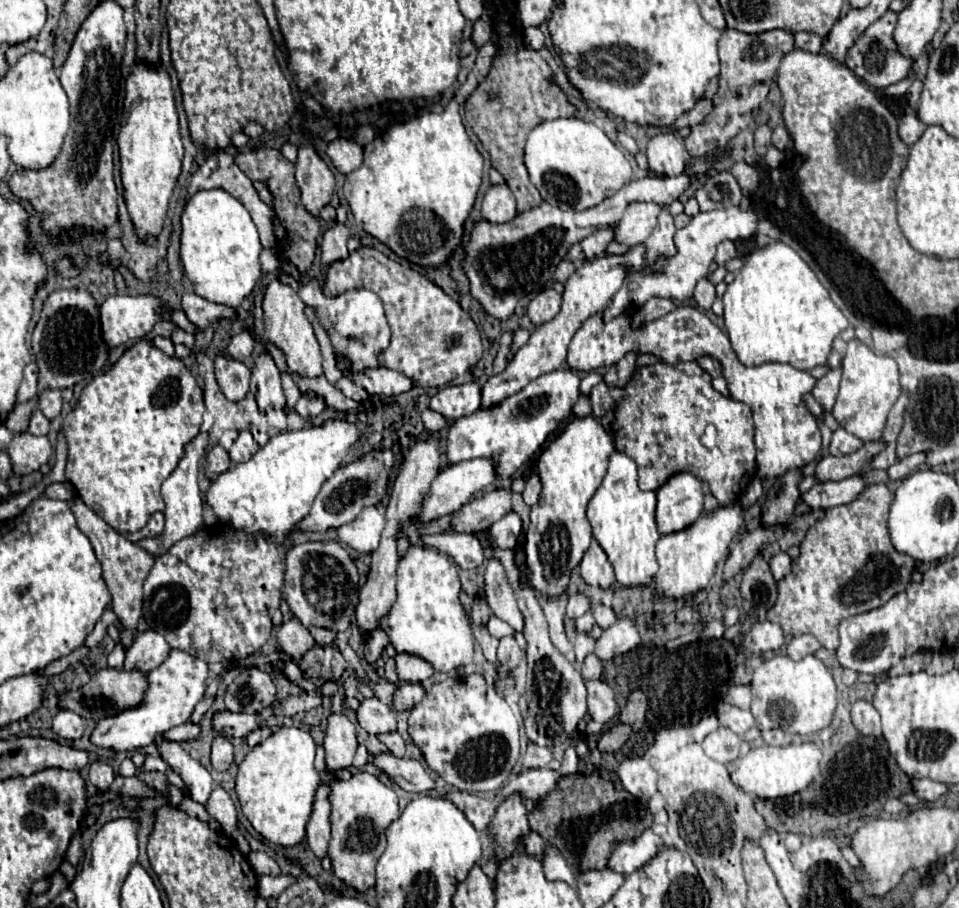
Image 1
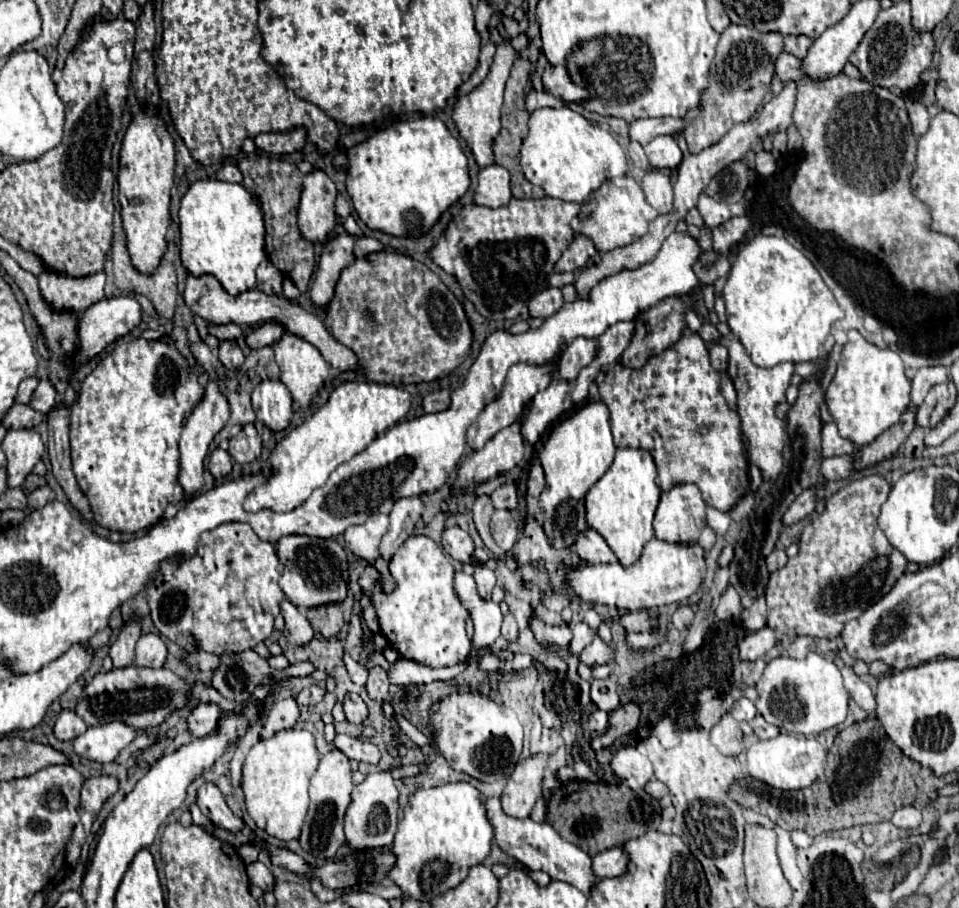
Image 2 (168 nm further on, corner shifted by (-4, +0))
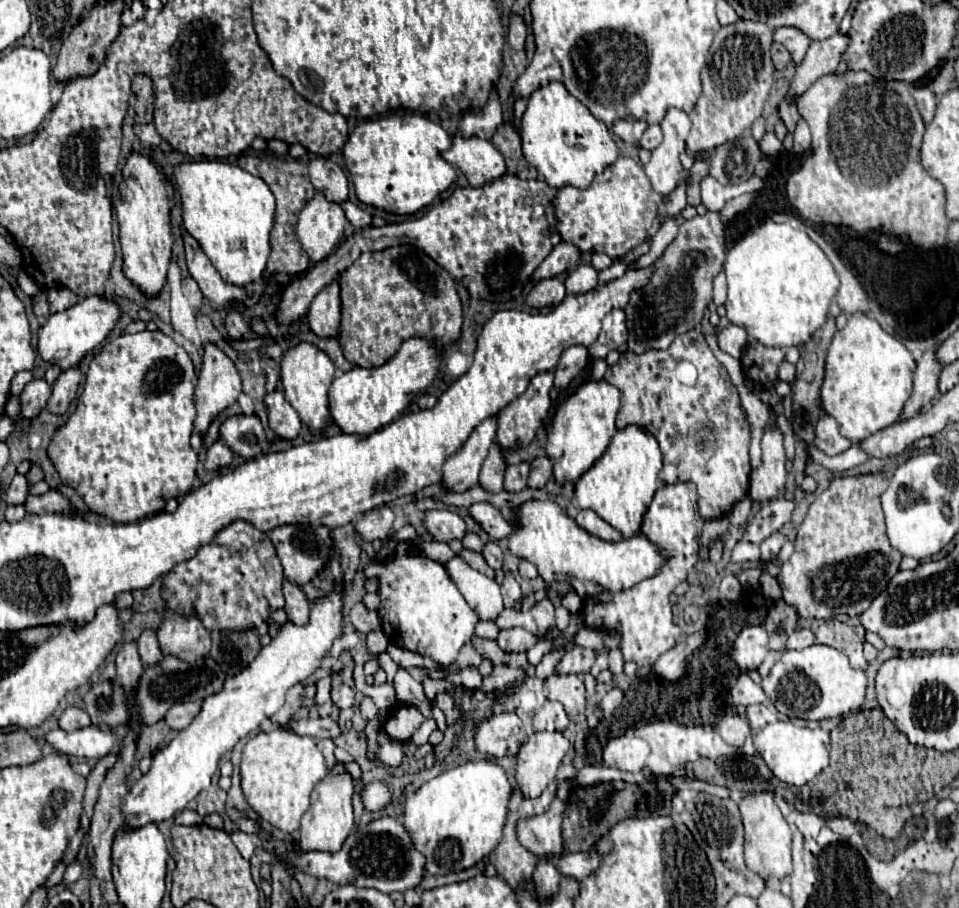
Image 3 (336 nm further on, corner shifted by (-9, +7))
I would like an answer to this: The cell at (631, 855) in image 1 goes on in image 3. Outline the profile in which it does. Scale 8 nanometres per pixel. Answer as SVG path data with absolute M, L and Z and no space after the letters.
M593 851L587 853L561 853L555 861L559 873L563 877L573 877L577 881L585 879L593 869L597 869L599 865L599 857Z

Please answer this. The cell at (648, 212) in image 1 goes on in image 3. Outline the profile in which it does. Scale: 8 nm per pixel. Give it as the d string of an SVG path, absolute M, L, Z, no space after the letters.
M619 157L601 175L593 177L593 183L587 189L565 185L553 199L561 241L575 245L579 251L589 251L591 247L591 251L607 253L611 259L623 257L647 237L659 205L661 195L651 189L643 165L629 157Z

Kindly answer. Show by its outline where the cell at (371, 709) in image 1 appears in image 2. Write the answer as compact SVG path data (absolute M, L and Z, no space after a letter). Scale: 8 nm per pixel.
M348 694L344 700L344 714L348 722L364 724L364 720L368 720L368 706L358 694Z

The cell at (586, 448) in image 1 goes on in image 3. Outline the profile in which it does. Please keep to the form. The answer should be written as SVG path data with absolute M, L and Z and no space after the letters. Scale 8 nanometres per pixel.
M605 379L581 383L573 395L569 395L557 409L547 441L547 455L553 463L555 479L563 483L575 483L585 469L605 453L613 433L617 431L615 419L619 411L619 389Z

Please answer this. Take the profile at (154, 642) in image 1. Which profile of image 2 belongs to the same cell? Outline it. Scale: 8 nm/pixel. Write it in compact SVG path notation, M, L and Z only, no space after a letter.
M144 634L136 644L136 666L162 668L168 658L168 648L158 634Z

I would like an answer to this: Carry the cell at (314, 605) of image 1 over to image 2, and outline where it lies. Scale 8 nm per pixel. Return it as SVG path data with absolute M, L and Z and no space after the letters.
M284 536L284 540L278 540L278 556L284 562L280 588L294 606L310 610L344 602L350 584L350 564L344 548L336 540L312 536Z

